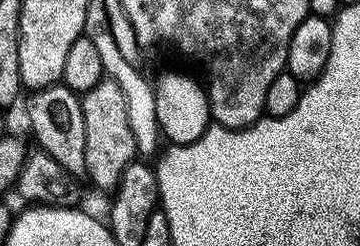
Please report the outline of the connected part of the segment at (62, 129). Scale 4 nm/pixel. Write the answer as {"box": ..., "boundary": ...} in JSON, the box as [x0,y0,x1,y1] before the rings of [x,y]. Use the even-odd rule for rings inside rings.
{"box":[29,83,87,179],"boundary":[[[64,83],[36,90],[29,101],[29,125],[37,136],[40,152],[51,155],[74,179],[87,174],[87,119],[83,119],[81,97]]]}

